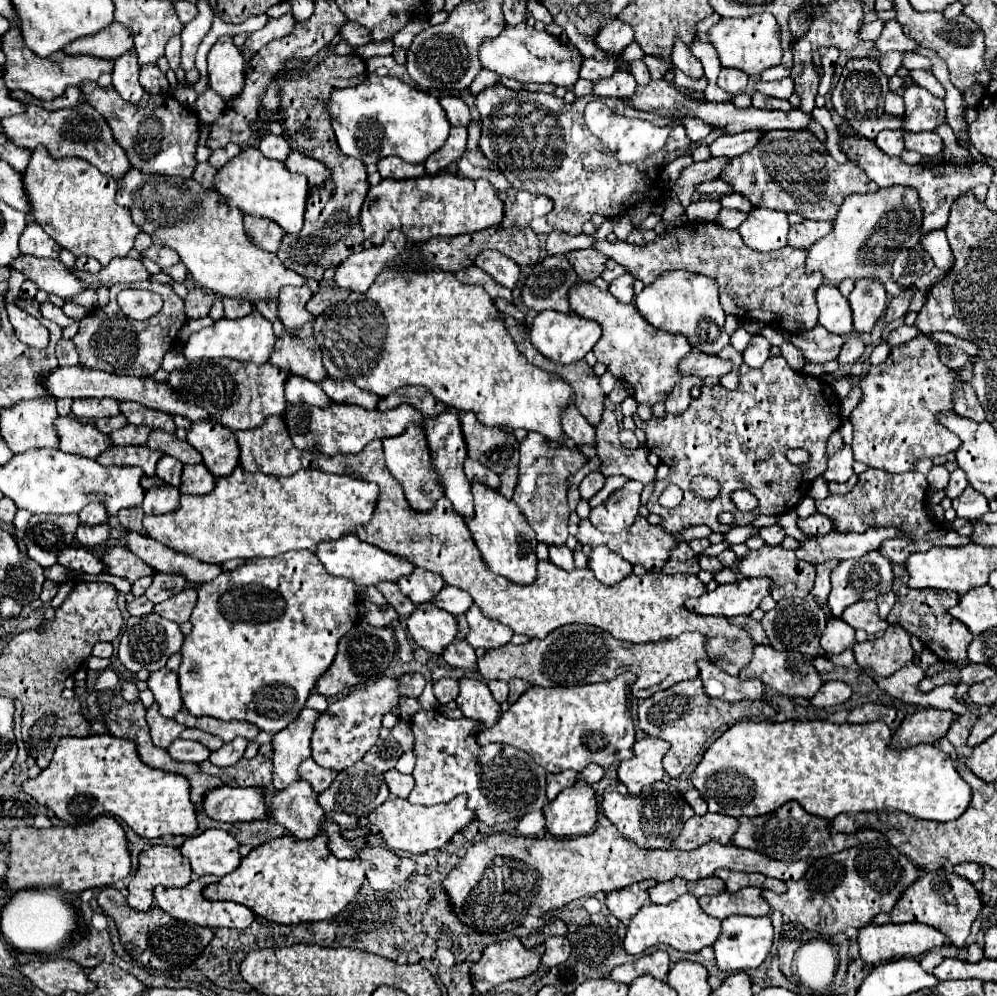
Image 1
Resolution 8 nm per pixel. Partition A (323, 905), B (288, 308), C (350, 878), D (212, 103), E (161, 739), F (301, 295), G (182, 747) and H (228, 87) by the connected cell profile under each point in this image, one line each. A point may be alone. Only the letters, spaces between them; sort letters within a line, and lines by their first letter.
A C
B F
D
E
G
H

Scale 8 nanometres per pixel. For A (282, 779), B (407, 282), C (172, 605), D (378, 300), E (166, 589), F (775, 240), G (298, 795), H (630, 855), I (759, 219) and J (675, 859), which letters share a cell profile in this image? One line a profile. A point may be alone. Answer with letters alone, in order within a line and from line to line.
A
B D
C
E
F I
G
H J

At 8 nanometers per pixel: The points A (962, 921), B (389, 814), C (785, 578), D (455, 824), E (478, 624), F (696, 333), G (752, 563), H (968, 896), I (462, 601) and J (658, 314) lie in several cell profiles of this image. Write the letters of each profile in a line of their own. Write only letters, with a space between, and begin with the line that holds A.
A H
B D
C G
E
F J
I

